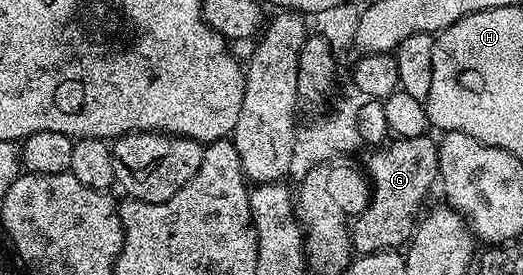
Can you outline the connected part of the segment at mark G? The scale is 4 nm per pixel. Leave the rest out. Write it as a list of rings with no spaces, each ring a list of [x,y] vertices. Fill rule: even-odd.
[[[424,133],[395,137],[372,150],[375,152],[368,157],[367,165],[365,164],[366,176],[371,182],[371,199],[367,202],[367,208],[360,215],[354,216],[350,224],[351,245],[356,256],[402,248],[414,235],[417,216],[420,214],[419,206],[430,193],[431,182],[434,184],[439,178],[439,144],[429,136],[430,134]]]

